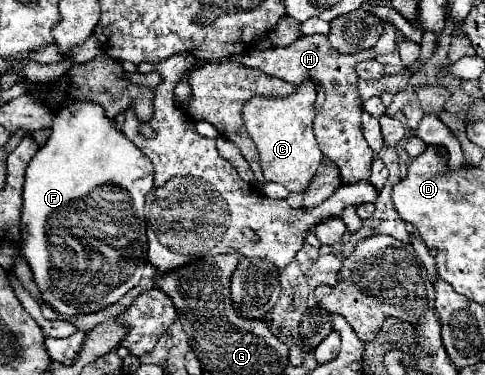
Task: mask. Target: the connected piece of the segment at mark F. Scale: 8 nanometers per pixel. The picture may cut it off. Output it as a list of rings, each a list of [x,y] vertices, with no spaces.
[[[72,100],[70,104],[66,104],[64,108],[60,108],[54,116],[54,124],[52,124],[52,134],[48,138],[48,142],[44,146],[40,146],[40,150],[34,154],[34,158],[30,160],[28,168],[26,168],[26,182],[24,182],[24,204],[22,204],[22,256],[26,258],[26,262],[30,264],[32,272],[34,272],[34,280],[42,292],[42,298],[58,312],[62,314],[86,314],[86,312],[96,312],[104,306],[110,306],[114,302],[118,302],[130,288],[134,288],[144,272],[144,266],[148,262],[148,242],[146,242],[146,218],[144,218],[144,202],[146,202],[146,194],[154,188],[154,170],[152,170],[152,162],[150,158],[146,158],[142,154],[142,150],[132,144],[124,132],[118,128],[114,118],[106,116],[106,110],[96,104],[96,102],[80,102],[80,100]]]

